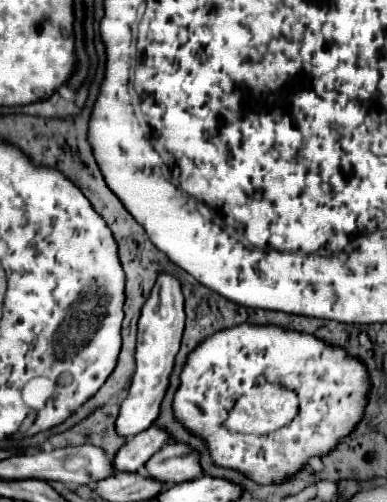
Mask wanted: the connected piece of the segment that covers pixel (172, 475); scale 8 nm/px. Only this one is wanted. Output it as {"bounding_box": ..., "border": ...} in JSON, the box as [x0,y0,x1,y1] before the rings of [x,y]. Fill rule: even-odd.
{"bounding_box":[144,443,202,485],"border":[[[168,443],[156,451],[144,465],[144,475],[148,479],[160,481],[162,485],[176,485],[190,481],[202,473],[198,465],[198,455],[180,443]]]}

